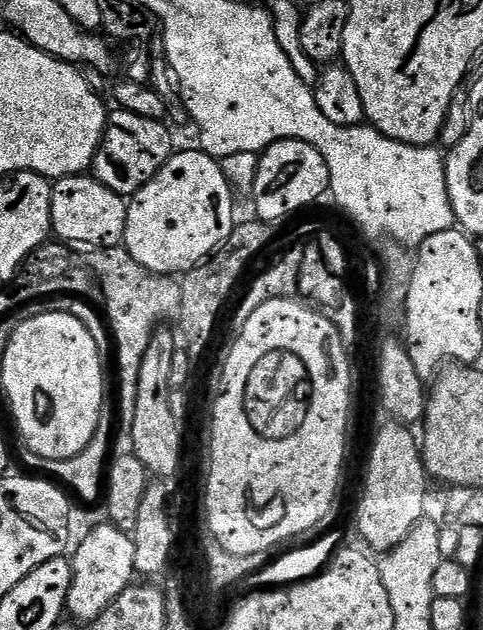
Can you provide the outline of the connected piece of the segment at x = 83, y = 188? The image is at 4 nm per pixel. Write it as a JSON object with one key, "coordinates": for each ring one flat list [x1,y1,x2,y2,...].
{"coordinates":[[73,174,67,178,57,179,53,183,50,199,52,200,50,228,57,241,63,244,73,244,78,248,86,246,85,248,97,248,99,250,123,245,126,237,127,199,123,195,112,192,112,188,100,184,97,178,86,174]]}

